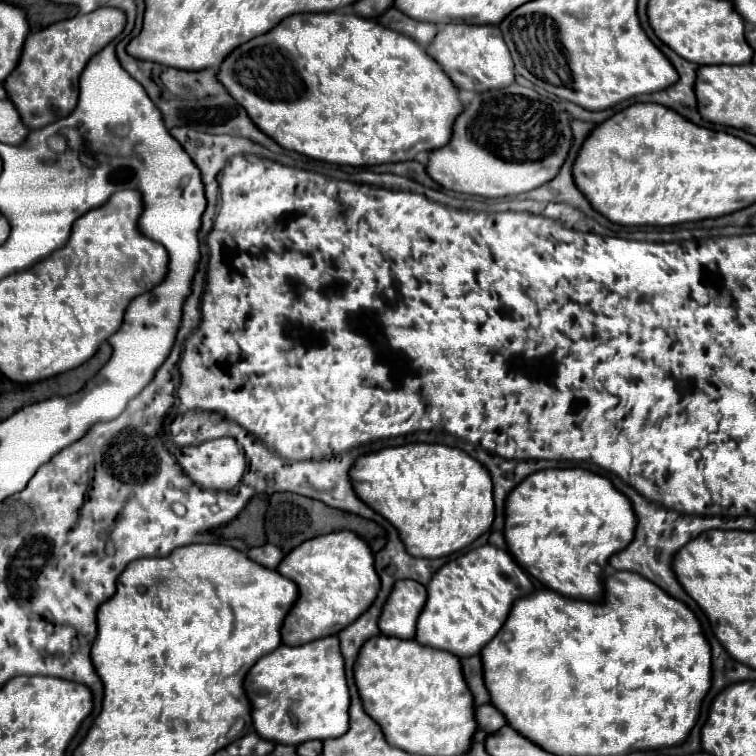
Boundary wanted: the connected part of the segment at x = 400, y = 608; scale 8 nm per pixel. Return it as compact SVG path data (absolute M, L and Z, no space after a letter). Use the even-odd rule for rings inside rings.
M399 581L393 585L393 593L389 595L385 609L379 617L379 629L383 635L413 639L417 617L427 601L425 585L417 581Z

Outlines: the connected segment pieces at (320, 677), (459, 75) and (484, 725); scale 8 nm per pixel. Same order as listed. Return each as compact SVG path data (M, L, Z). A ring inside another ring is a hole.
M335 635L299 647L279 645L249 669L243 687L253 709L253 729L267 741L299 745L309 739L341 737L349 729L349 689Z
M441 25L437 37L425 51L443 67L457 89L483 93L503 89L515 81L513 61L497 25Z
M489 703L475 707L475 721L477 721L477 729L481 729L483 733L501 729L505 725L503 715Z

